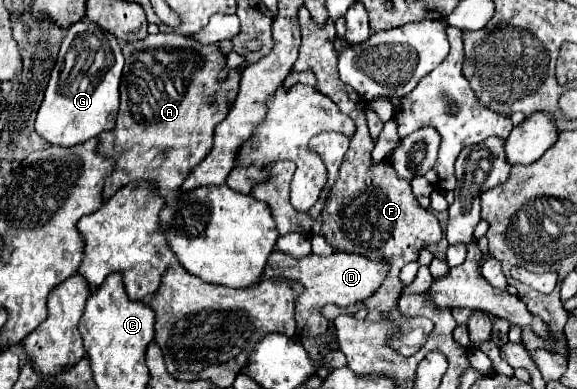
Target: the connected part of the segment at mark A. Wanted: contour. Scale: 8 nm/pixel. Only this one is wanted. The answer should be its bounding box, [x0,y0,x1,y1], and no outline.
[99,34,241,198]

